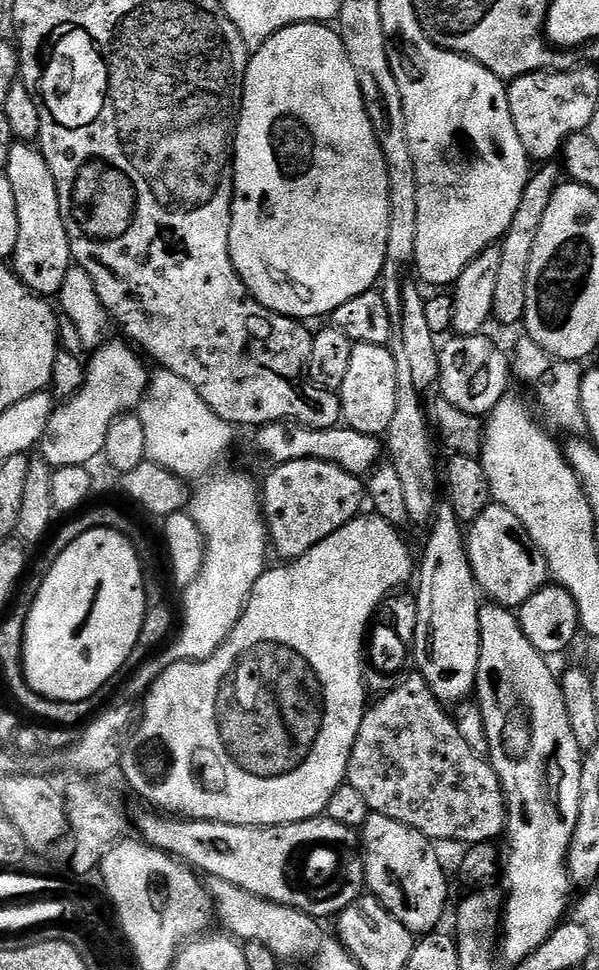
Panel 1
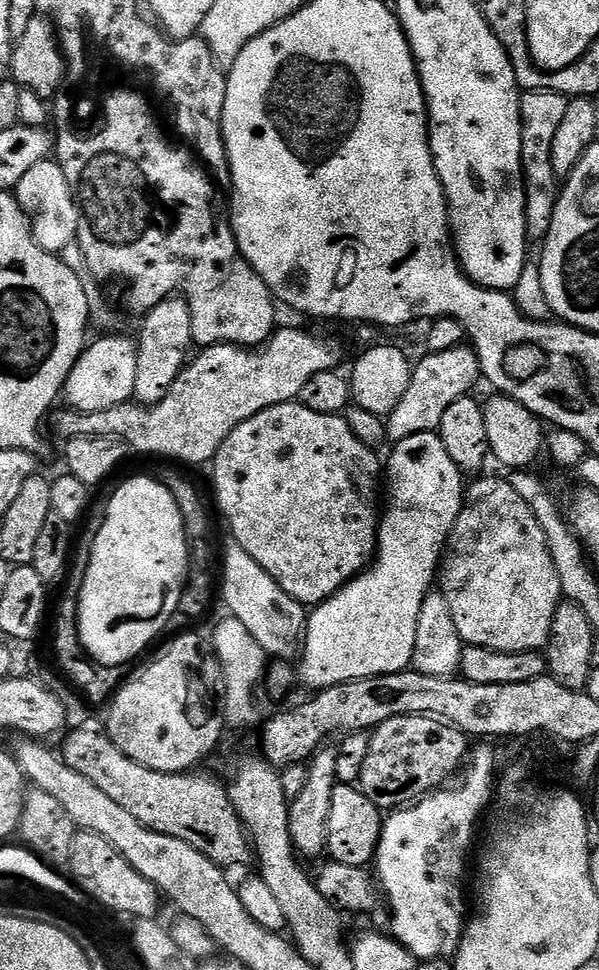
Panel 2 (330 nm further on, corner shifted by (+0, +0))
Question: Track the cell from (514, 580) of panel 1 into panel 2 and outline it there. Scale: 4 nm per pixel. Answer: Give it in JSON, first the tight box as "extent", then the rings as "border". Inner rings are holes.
{"extent":[438,476,562,652],"border":[[[488,476],[485,480],[476,480],[467,485],[464,509],[458,514],[454,522],[452,532],[448,536],[448,543],[442,553],[440,567],[438,569],[438,591],[446,598],[446,606],[450,606],[450,618],[454,627],[465,645],[473,644],[479,648],[489,648],[498,652],[540,652],[547,649],[550,638],[550,626],[554,622],[556,608],[562,602],[560,591],[560,575],[554,566],[554,558],[548,549],[548,539],[538,522],[538,518],[532,512],[531,506],[514,490],[511,479],[499,480],[496,476]]]}

